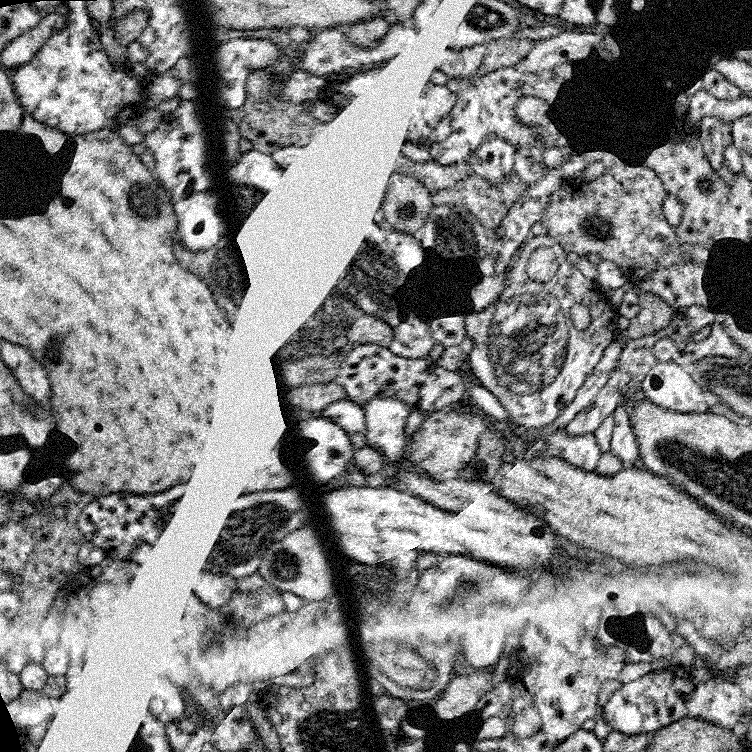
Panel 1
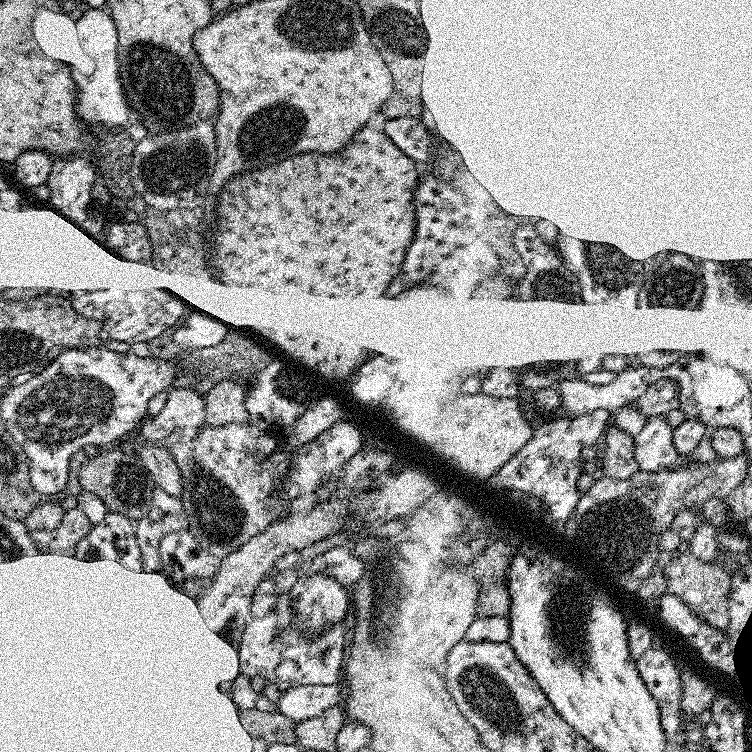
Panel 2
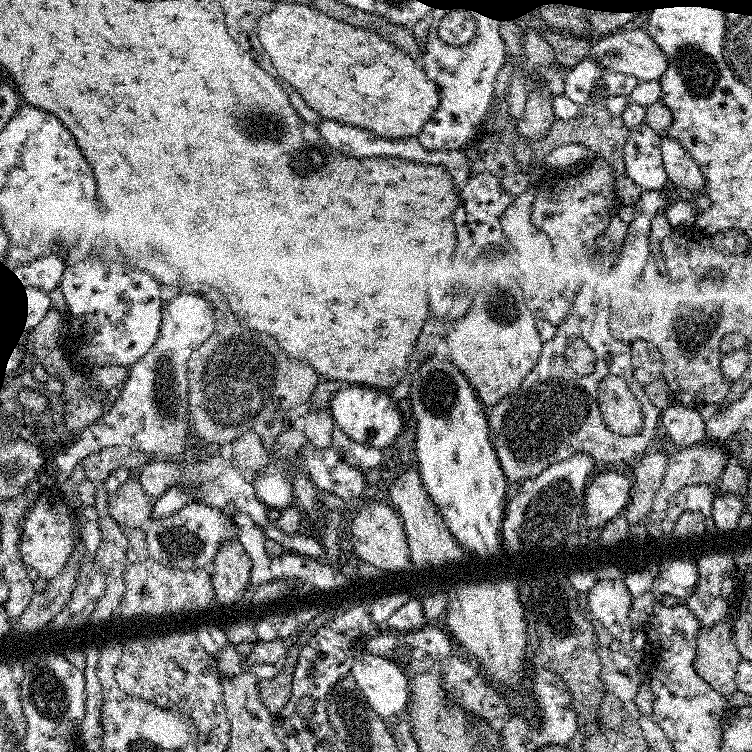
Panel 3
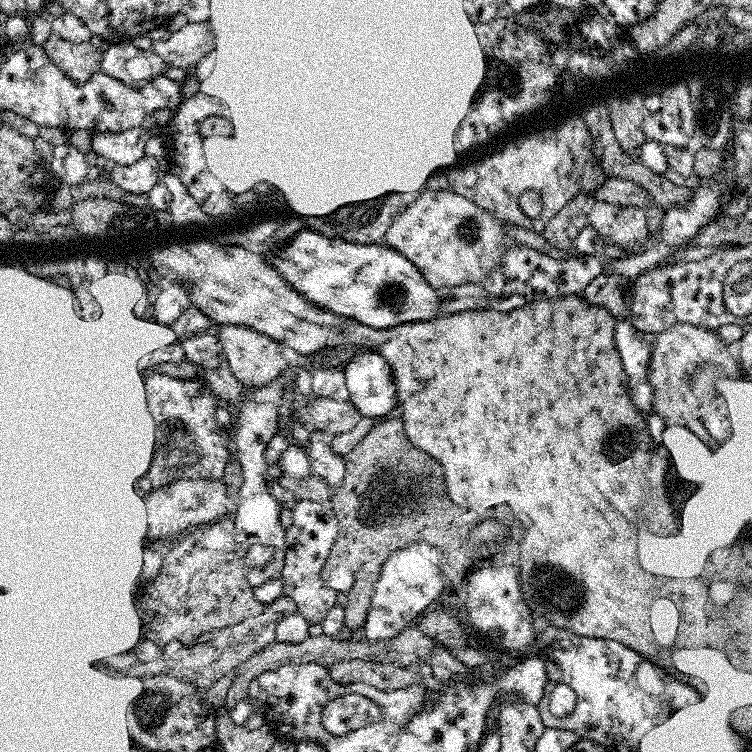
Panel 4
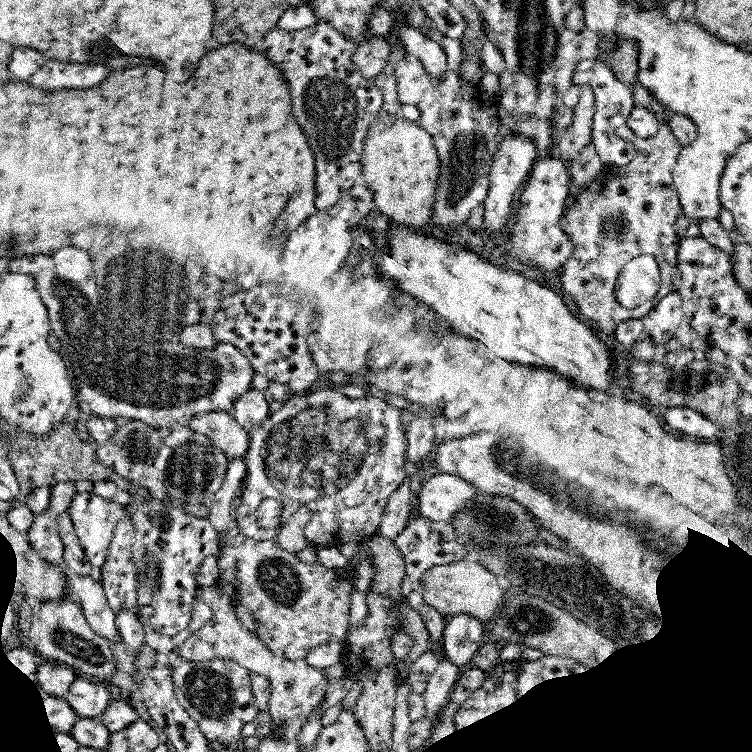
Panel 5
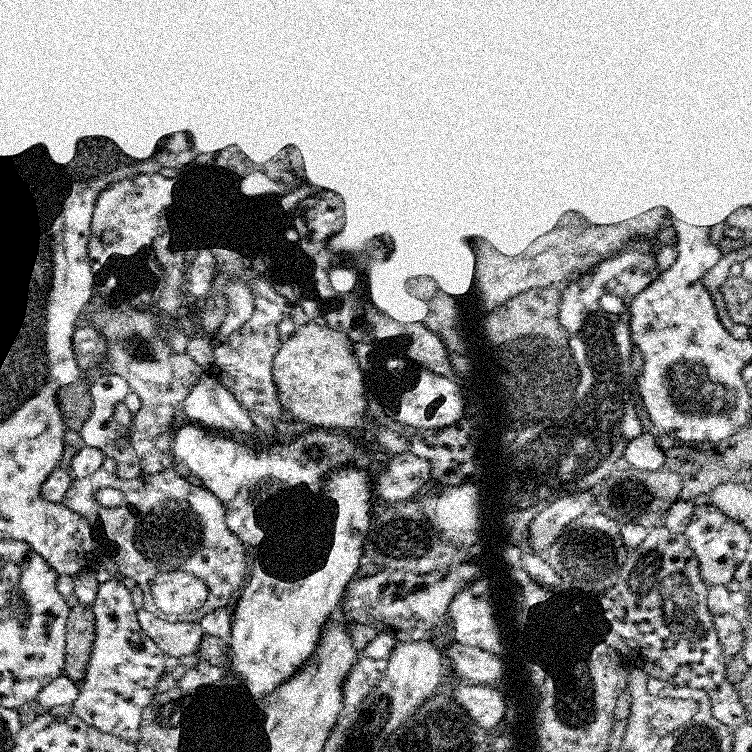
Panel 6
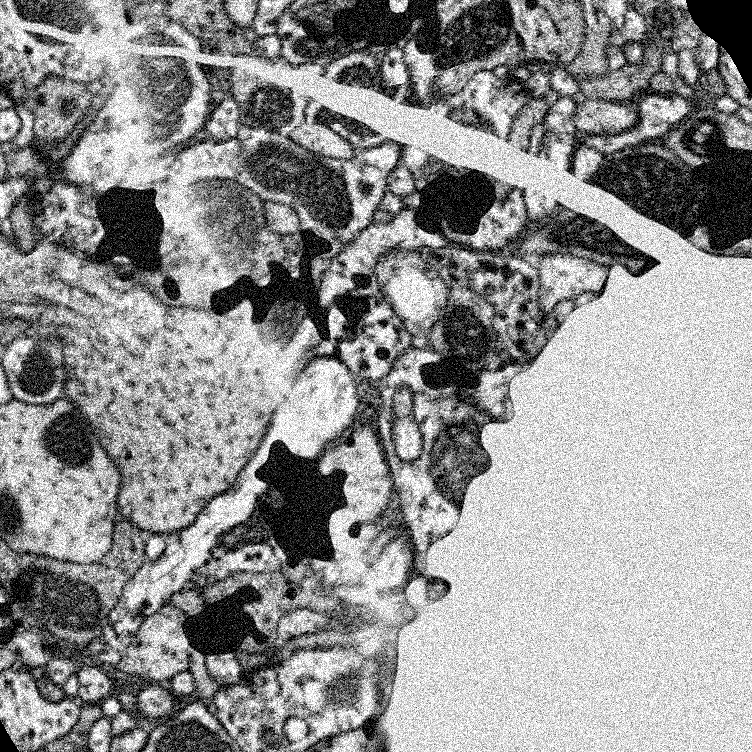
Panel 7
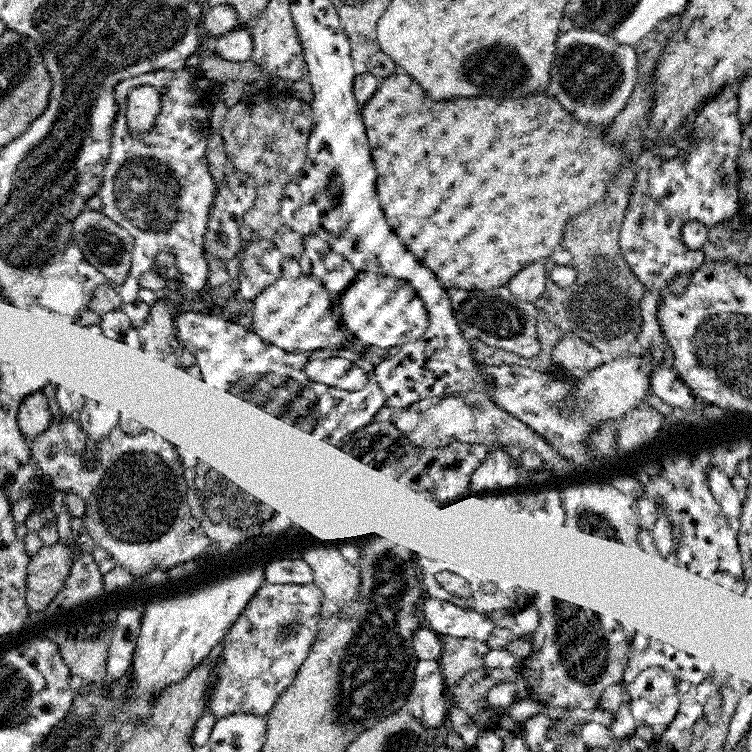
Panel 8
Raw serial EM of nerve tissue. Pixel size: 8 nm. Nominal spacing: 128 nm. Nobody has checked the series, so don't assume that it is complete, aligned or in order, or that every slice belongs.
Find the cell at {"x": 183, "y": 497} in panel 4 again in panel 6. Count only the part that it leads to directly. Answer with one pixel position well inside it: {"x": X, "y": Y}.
{"x": 545, "y": 528}

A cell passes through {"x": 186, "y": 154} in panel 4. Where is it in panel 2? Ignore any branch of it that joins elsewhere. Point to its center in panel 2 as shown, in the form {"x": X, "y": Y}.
{"x": 609, "y": 546}

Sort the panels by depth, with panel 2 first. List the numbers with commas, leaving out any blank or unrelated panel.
2, 8, 7, 6, 5, 1, 3, 4

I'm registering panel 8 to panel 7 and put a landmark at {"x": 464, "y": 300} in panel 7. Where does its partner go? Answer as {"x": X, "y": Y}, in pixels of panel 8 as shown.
{"x": 409, "y": 462}

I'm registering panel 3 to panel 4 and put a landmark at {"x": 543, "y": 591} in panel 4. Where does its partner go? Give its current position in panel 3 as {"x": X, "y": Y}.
{"x": 133, "y": 271}

